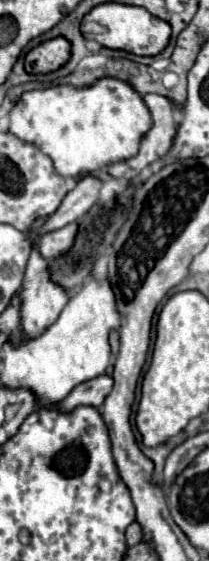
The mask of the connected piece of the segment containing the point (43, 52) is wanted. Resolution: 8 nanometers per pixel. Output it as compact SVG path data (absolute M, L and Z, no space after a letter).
M56 37L32 49L26 55L24 67L30 75L42 75L60 69L62 65L68 63L68 59L70 59L70 43L64 37Z

